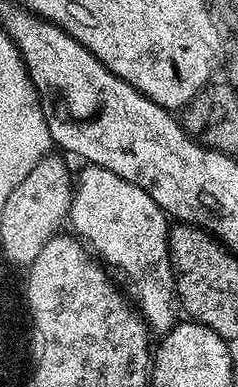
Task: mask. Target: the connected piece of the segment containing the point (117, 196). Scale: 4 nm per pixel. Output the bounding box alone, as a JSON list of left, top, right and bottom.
[68,165,176,335]

